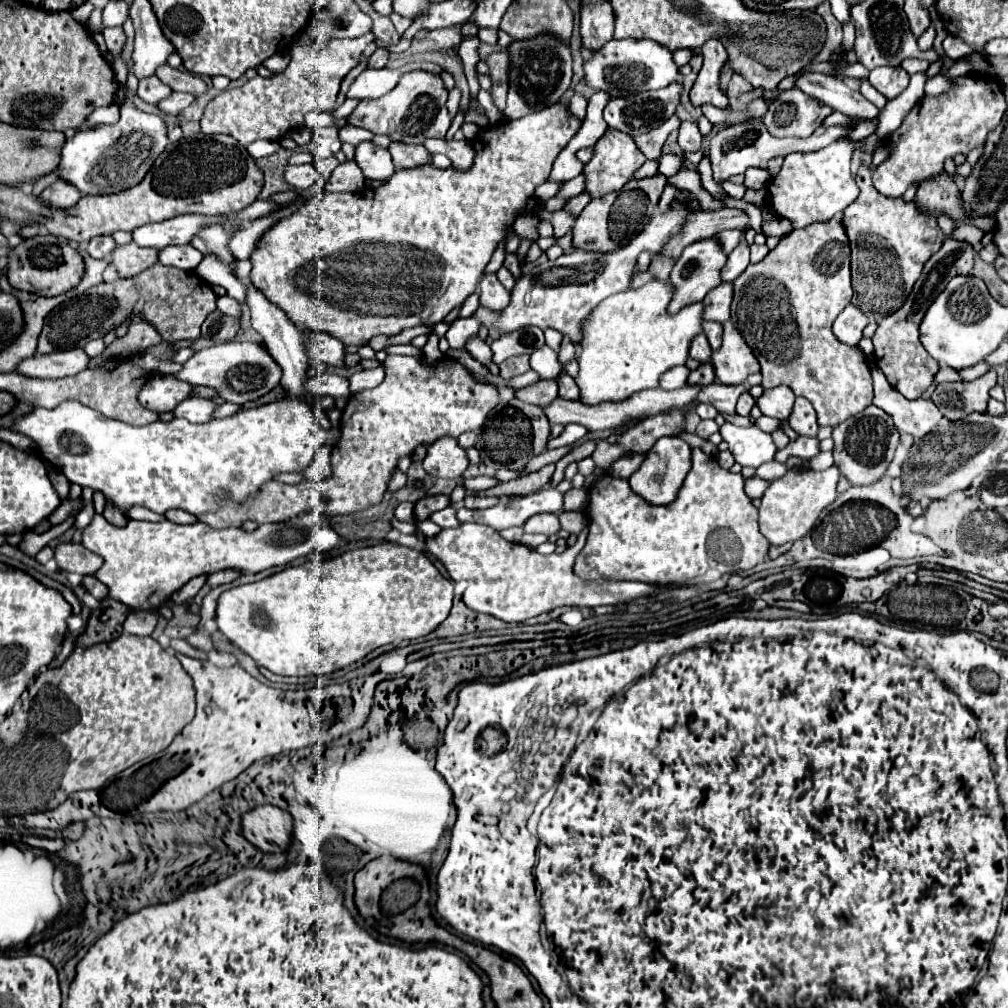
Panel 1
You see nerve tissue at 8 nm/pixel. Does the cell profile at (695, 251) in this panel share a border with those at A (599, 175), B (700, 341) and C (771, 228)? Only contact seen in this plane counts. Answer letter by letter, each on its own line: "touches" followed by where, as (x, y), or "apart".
A: apart
B: apart
C: apart

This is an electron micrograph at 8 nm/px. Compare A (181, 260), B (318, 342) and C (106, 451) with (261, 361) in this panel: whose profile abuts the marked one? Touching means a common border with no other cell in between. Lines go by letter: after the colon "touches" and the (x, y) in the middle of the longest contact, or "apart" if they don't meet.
A: apart
B: apart
C: touches (276, 362)

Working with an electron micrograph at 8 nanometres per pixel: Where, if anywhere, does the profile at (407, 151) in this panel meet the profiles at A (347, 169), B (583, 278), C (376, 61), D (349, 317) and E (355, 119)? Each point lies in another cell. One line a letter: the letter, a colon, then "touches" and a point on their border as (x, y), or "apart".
A: apart
B: apart
C: apart
D: touches (413, 167)
E: touches (407, 143)

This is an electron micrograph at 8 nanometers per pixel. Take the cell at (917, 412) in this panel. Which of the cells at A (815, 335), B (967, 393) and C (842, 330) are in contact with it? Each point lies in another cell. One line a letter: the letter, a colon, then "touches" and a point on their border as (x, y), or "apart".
A: touches (871, 383)
B: touches (937, 408)
C: apart

